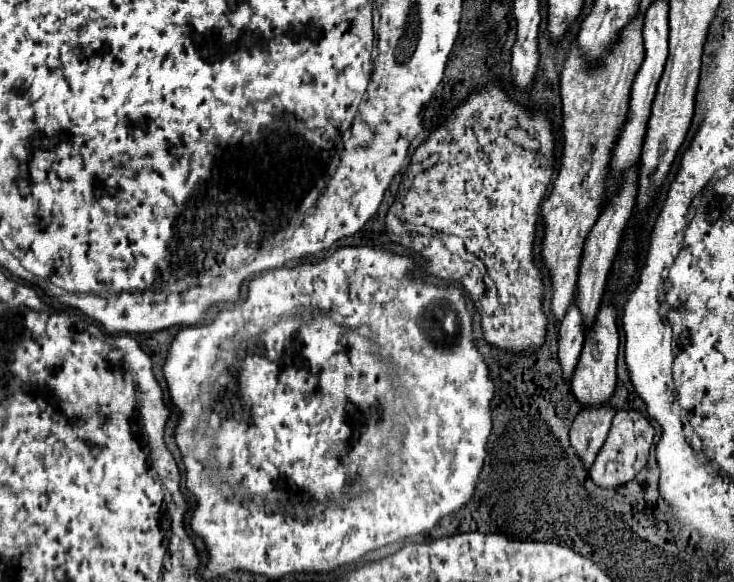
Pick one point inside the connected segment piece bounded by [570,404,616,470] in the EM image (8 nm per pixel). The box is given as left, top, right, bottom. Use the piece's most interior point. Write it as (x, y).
(590, 428)

